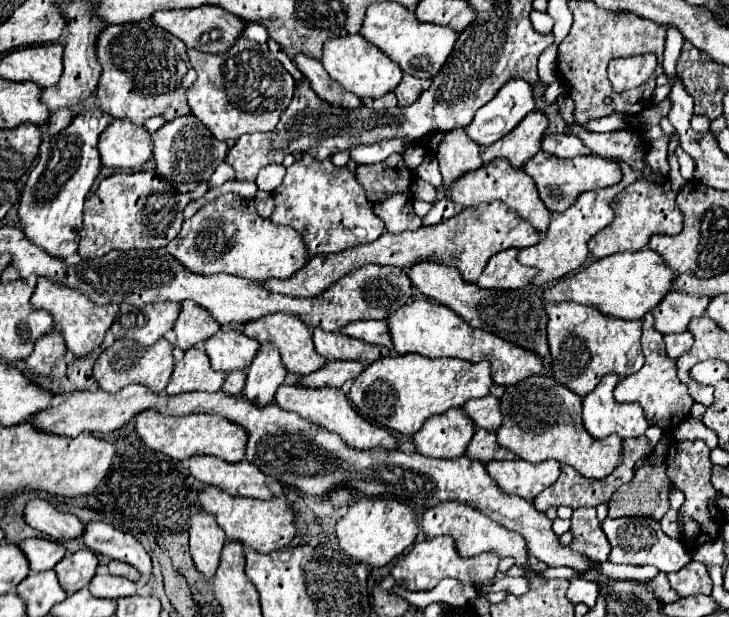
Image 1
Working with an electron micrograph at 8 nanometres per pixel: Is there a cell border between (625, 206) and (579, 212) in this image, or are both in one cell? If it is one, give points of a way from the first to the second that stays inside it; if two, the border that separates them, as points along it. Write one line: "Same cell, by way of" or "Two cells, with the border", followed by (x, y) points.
Two cells, with the border (590, 239), (613, 222), (615, 217), (613, 203), (616, 201), (617, 194), (622, 192), (628, 185), (637, 181)

